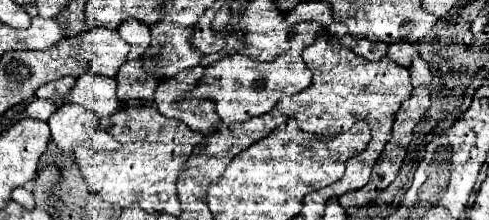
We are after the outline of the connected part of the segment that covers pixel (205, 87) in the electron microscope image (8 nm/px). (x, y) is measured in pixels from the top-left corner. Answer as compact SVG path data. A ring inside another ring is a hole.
M317 22L297 24L293 28L293 32L289 34L289 50L285 54L279 54L271 62L257 62L243 54L233 54L233 56L221 58L213 66L205 68L201 84L189 96L193 96L193 98L205 96L205 98L215 100L217 114L227 126L231 126L235 122L247 122L255 116L263 116L263 114L271 112L283 96L293 96L311 84L312 73L305 66L301 54L305 50L305 46L317 42L317 38L321 36L319 28L323 28L323 26Z

